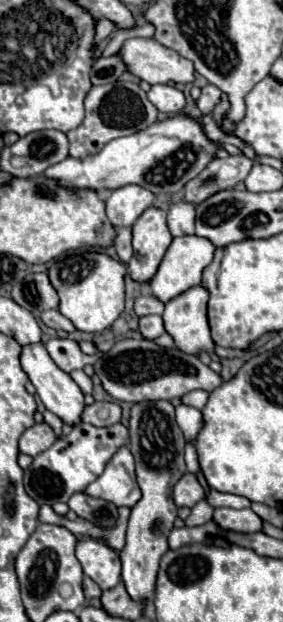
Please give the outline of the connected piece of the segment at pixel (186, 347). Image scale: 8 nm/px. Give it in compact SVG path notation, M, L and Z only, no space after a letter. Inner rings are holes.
M204 285L190 287L166 303L162 315L164 327L174 337L176 347L184 353L196 355L198 351L210 353L214 349L206 317L206 303L208 289Z

